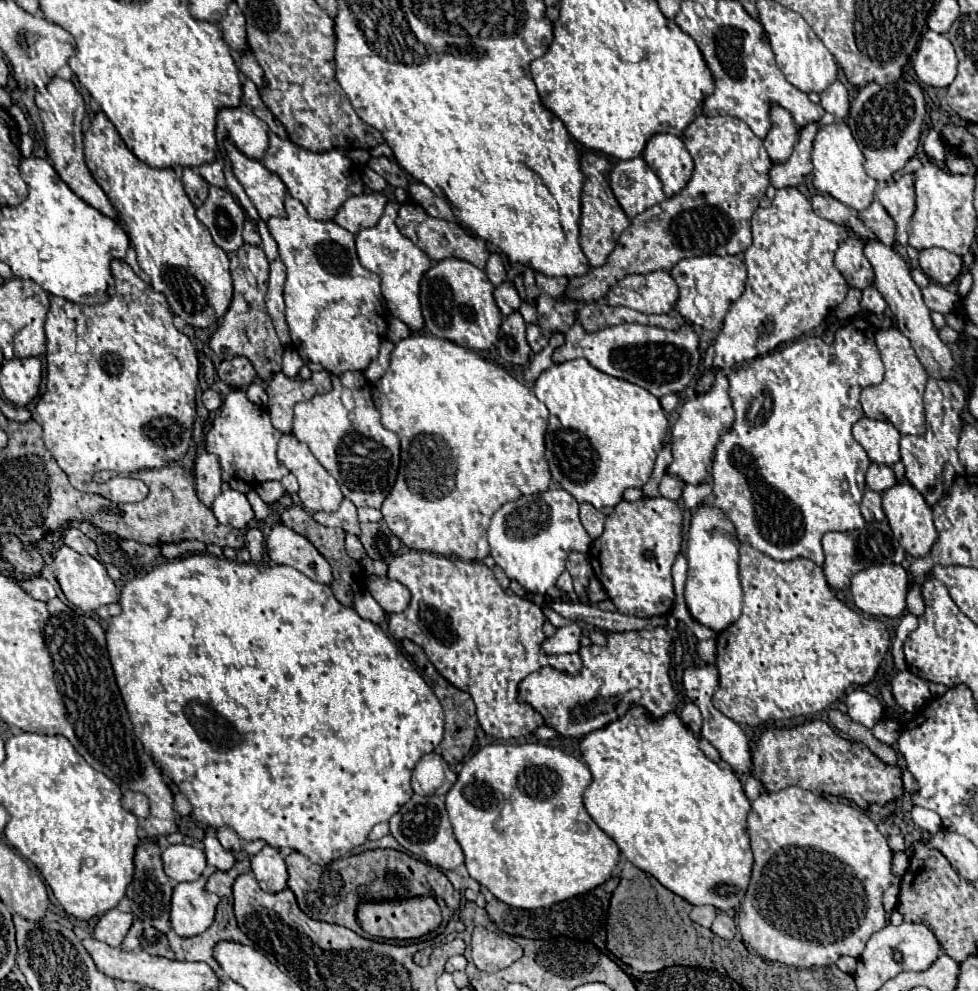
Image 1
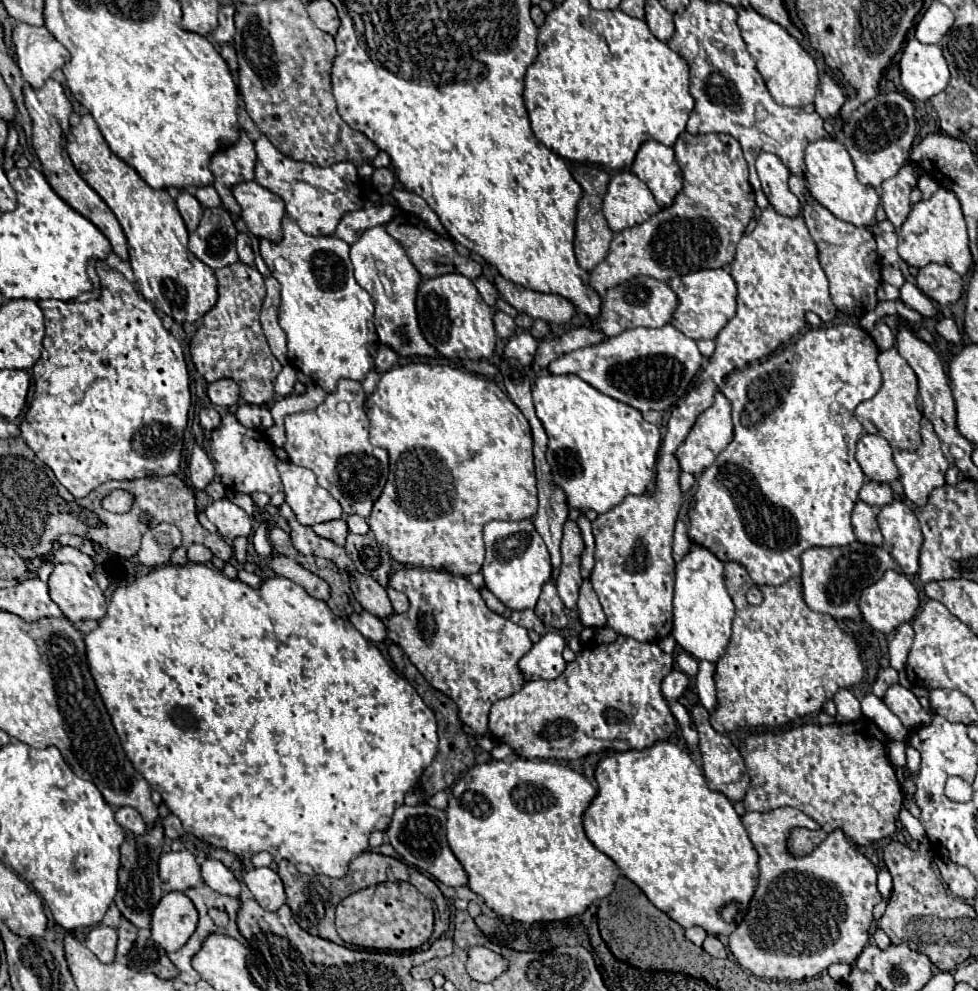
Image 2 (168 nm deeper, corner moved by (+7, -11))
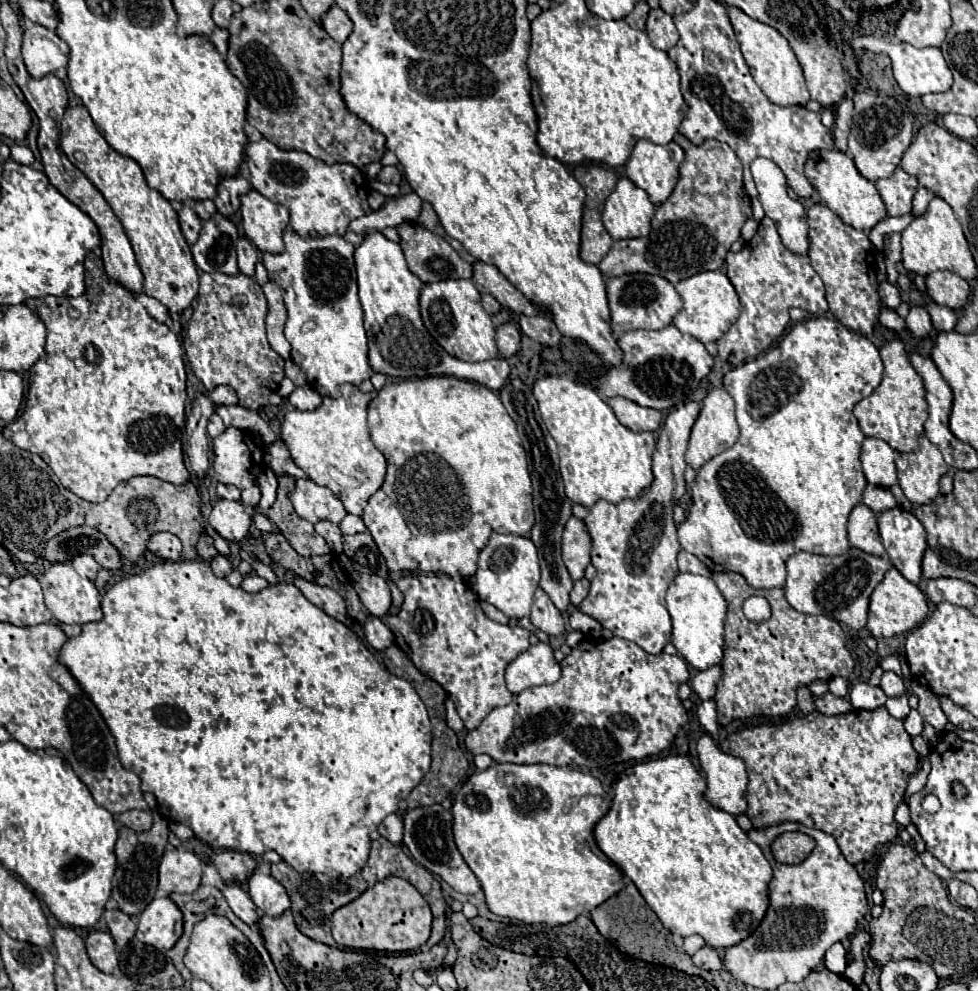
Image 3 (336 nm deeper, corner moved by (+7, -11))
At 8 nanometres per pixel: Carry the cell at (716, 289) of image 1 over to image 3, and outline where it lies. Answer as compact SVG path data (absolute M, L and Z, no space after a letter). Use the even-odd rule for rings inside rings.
M703 271L689 279L683 279L675 285L677 293L683 299L683 309L675 315L673 325L687 335L693 335L701 343L717 341L721 335L735 323L739 315L739 297L729 277L723 271Z

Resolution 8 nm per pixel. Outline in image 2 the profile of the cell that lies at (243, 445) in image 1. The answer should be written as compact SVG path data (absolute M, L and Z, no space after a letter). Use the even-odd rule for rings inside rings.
M227 413L221 421L221 427L213 431L211 435L211 457L215 463L215 473L217 477L231 487L233 491L239 493L255 493L255 491L263 491L267 495L273 495L277 491L281 491L281 479L279 479L279 471L277 471L277 457L273 455L273 449L269 445L269 441L259 433L259 431L251 431L247 427L243 427L235 415Z

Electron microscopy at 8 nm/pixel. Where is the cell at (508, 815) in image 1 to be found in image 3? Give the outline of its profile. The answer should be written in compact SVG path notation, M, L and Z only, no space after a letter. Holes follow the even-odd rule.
M491 763L485 771L475 771L473 775L469 775L467 781L457 791L457 795L453 799L453 807L451 807L451 813L453 813L453 837L455 837L455 845L457 845L459 853L463 855L465 863L469 865L469 869L475 873L475 877L481 883L481 889L485 893L485 901L487 901L489 911L493 911L495 915L501 915L501 917L519 919L523 923L547 923L547 925L555 927L555 925L565 925L565 923L575 921L583 911L595 909L605 899L609 899L611 895L621 891L621 887L625 885L623 883L623 873L619 871L619 867L613 865L611 861L607 861L607 857L601 853L601 849L597 847L597 843L593 839L593 827L607 813L609 807L611 807L611 797L605 793L601 781L595 779L593 775L585 775L585 773L575 771L571 767Z

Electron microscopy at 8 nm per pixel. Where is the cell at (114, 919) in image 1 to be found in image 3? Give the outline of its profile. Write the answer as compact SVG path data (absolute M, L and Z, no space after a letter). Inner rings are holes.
M103 931L89 933L87 953L91 963L105 973L113 973L113 969L117 967L117 951L111 933L103 933Z

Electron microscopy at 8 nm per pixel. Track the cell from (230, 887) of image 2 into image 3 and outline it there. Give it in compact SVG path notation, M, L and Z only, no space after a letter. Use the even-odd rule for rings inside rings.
M225 883L225 887L221 889L221 893L223 893L223 897L227 899L227 903L229 903L229 907L233 909L233 913L235 913L241 921L245 921L245 923L251 925L251 927L257 925L257 919L259 919L257 907L255 907L255 903L251 901L251 897L249 897L247 891L243 891L243 889L241 889L239 885L235 885L235 883Z

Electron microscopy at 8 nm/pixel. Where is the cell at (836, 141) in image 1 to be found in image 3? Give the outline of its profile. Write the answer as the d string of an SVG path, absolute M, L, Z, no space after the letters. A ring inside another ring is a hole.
M839 149L813 151L805 163L805 177L819 191L823 203L837 217L841 217L843 223L855 227L857 231L869 231L887 217L885 203L881 201L881 195L875 189L875 185L871 181L867 181L865 177L861 177L853 159Z

